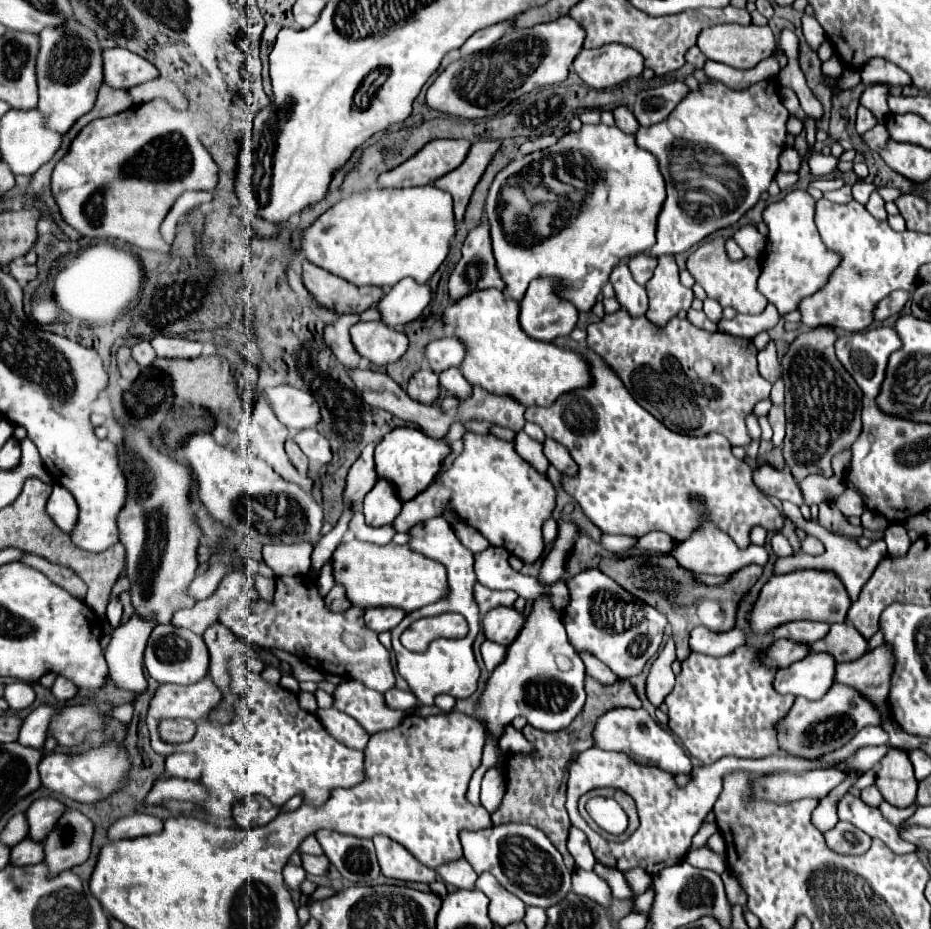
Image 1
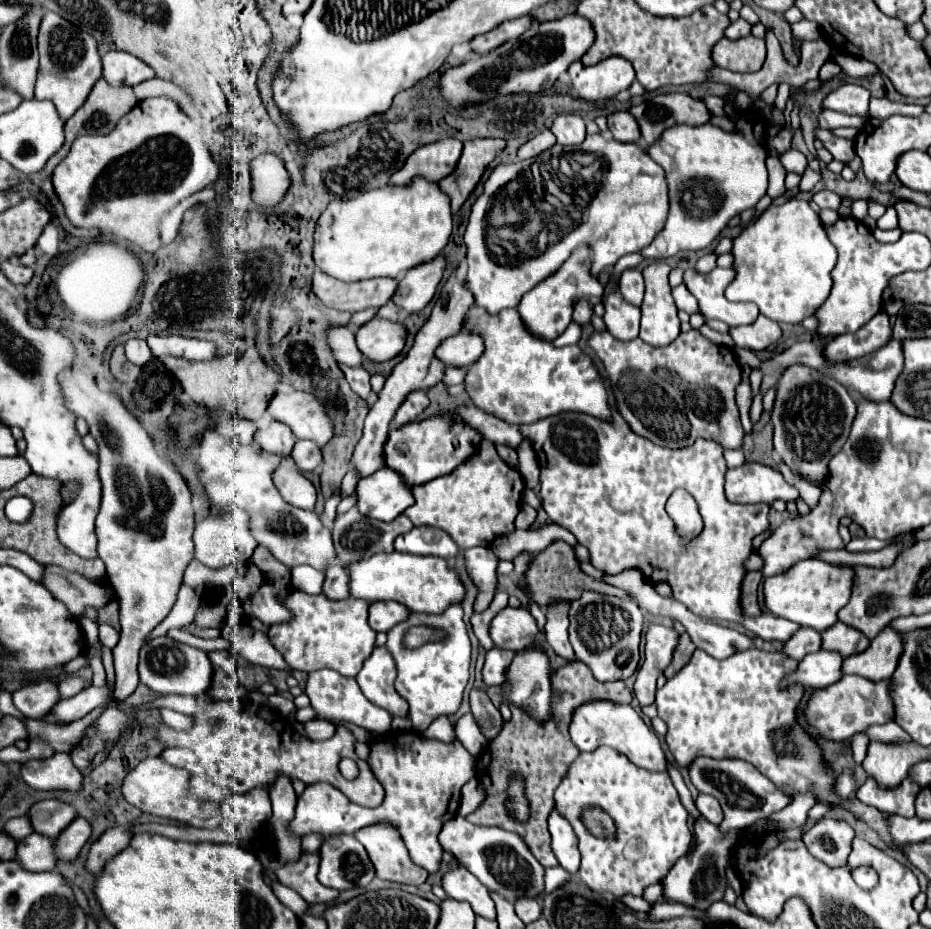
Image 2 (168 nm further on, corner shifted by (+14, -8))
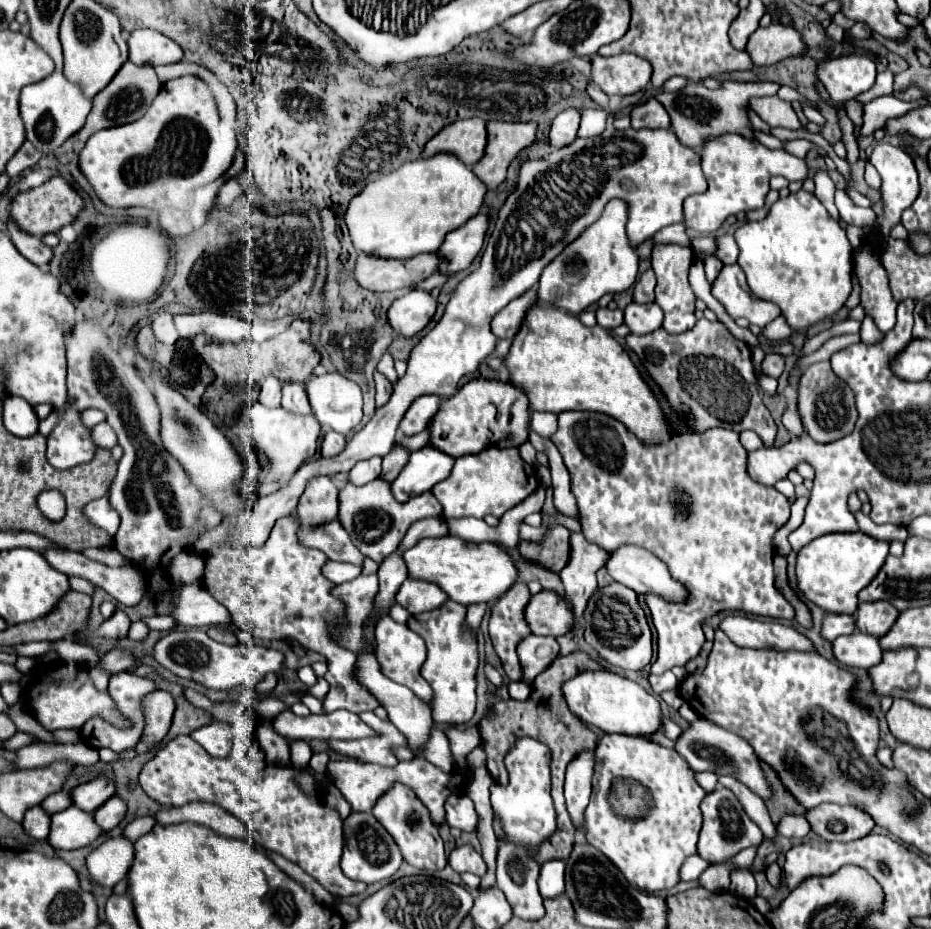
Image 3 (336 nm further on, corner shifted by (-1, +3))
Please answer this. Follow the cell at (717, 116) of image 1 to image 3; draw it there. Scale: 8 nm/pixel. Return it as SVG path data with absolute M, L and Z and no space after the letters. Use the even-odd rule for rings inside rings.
M741 134L709 136L703 140L703 146L697 150L697 154L701 156L701 170L707 178L709 188L703 194L693 194L685 200L683 226L701 234L717 232L733 214L763 208L771 176L783 176L789 182L807 178L805 160L785 150L771 150L761 142L745 138Z

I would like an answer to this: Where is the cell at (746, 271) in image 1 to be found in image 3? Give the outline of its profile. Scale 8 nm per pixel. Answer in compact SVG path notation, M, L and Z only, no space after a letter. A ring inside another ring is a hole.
M739 264L723 266L723 270L713 282L713 296L725 306L725 310L733 318L747 318L751 324L757 324L759 328L763 328L781 314L779 306L755 298L747 290L747 282L743 278L743 270Z

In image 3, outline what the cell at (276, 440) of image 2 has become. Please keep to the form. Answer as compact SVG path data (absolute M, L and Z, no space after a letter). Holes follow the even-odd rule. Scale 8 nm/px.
M287 382L283 386L281 408L291 414L311 414L307 394L303 390L303 382Z

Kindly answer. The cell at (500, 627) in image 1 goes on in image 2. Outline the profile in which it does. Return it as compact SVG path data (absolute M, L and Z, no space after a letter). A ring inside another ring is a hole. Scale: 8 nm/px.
M526 607L502 609L494 617L492 627L490 627L492 641L502 649L512 649L512 651L528 649L534 643L532 633L536 641L536 637L540 635L540 629L536 625L536 619L530 615Z

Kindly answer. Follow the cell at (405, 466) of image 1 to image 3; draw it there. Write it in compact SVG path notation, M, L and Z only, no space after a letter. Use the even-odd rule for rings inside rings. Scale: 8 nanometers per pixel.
M475 378L441 404L427 430L429 444L457 460L465 454L479 454L487 446L521 446L527 440L527 426L529 406L523 390L509 382Z

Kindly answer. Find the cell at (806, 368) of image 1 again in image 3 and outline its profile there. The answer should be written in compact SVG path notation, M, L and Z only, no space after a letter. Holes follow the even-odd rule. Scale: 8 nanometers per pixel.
M829 362L811 364L799 380L799 402L797 410L805 432L815 442L835 442L853 432L857 422L857 406L853 390L831 370Z

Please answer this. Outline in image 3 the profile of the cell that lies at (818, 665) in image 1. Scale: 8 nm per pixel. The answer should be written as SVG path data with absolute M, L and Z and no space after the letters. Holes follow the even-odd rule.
M855 634L839 636L833 642L833 656L839 664L849 668L871 668L879 662L883 650L879 650L879 638L871 638L871 634Z

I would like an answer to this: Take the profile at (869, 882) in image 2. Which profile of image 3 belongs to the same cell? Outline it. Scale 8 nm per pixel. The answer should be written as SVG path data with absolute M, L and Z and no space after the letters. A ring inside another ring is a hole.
M823 804L807 812L811 830L829 842L853 842L867 836L875 822L873 818L853 806Z

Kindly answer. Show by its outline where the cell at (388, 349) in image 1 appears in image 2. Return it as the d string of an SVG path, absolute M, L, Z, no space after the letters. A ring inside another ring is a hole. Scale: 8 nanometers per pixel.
M374 317L356 333L358 349L372 361L388 361L396 357L406 343L406 327L398 321Z

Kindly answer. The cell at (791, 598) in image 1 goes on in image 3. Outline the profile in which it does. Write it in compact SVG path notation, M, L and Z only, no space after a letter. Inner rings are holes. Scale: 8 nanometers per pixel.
M863 532L855 534L827 534L815 538L797 552L797 588L825 612L853 614L857 610L857 592L871 584L889 554L889 544L875 540Z

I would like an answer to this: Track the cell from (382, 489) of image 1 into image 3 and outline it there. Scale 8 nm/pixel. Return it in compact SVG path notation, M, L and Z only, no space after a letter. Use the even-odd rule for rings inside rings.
M431 446L413 452L399 476L391 482L393 498L397 502L407 502L413 496L431 490L435 482L447 478L453 464L453 458L447 458L447 454L439 454L439 450L431 450Z

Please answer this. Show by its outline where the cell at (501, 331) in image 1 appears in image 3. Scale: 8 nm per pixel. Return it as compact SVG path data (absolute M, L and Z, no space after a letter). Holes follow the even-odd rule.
M541 302L531 306L505 356L505 368L509 370L509 382L525 390L533 412L605 412L623 422L643 442L653 444L671 438L661 408L627 350L605 328L587 328L565 310Z

